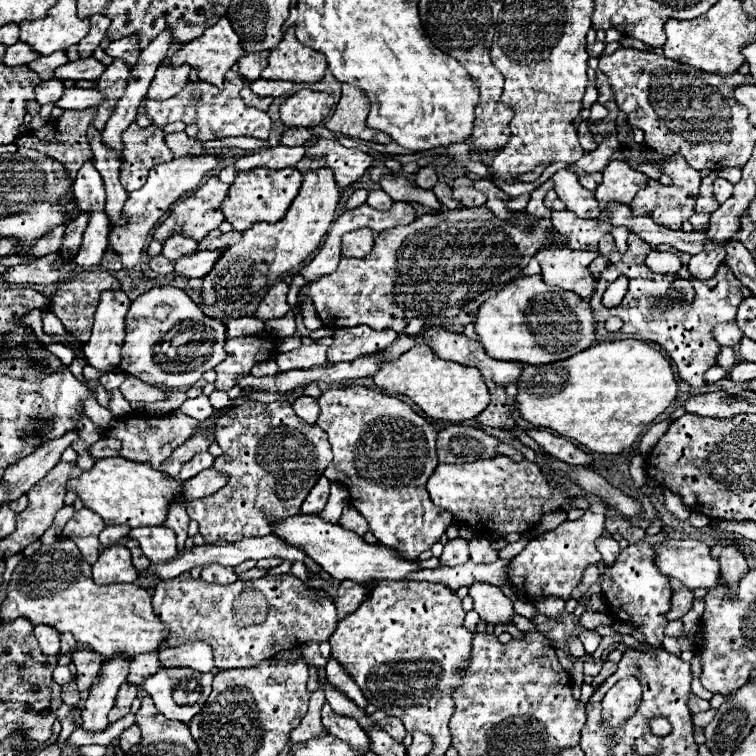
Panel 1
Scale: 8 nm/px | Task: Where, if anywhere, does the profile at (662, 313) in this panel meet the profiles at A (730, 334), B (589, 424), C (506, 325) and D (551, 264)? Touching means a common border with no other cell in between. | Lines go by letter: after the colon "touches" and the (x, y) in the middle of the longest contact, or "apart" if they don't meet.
A: touches (714, 327)
B: touches (633, 338)
C: touches (594, 319)
D: touches (593, 290)

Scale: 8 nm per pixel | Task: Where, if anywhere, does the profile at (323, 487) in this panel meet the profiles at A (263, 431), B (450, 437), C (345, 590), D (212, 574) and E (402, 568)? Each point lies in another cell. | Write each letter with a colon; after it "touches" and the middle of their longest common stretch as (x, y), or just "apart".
A: touches (309, 492)
B: apart
C: apart
D: apart
E: touches (310, 513)

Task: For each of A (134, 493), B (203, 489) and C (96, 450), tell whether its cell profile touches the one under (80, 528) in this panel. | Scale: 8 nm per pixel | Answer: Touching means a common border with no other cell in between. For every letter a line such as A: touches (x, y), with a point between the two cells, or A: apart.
A: touches (96, 513)
B: apart
C: apart

